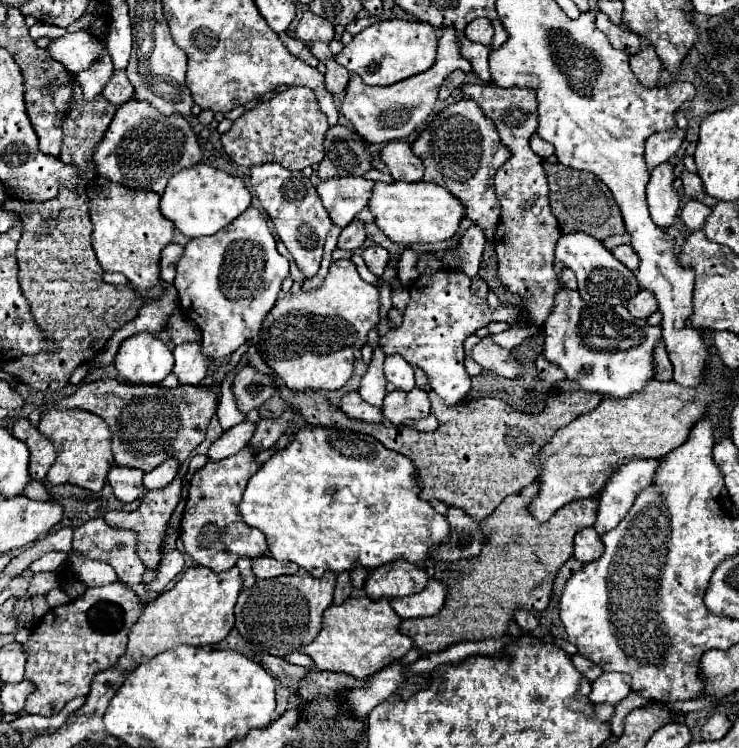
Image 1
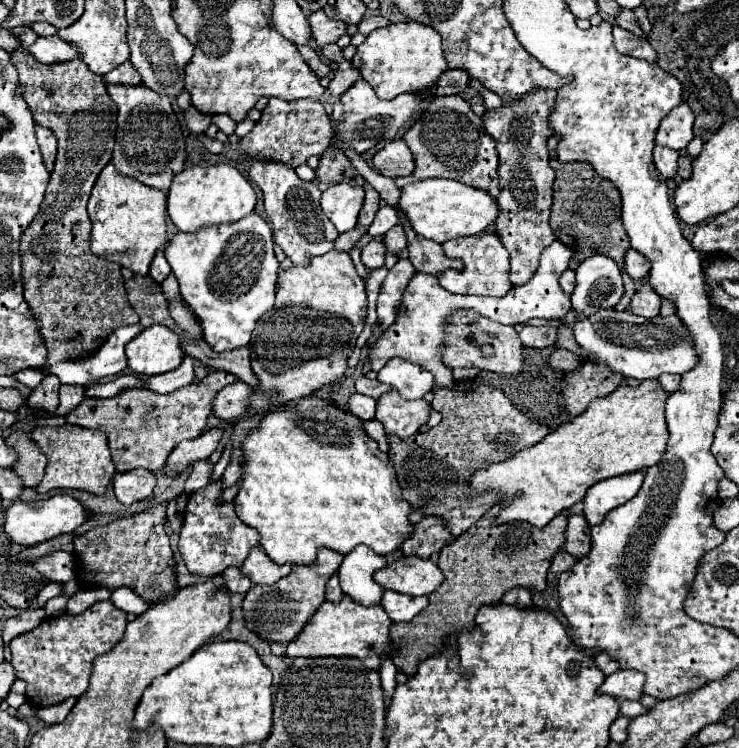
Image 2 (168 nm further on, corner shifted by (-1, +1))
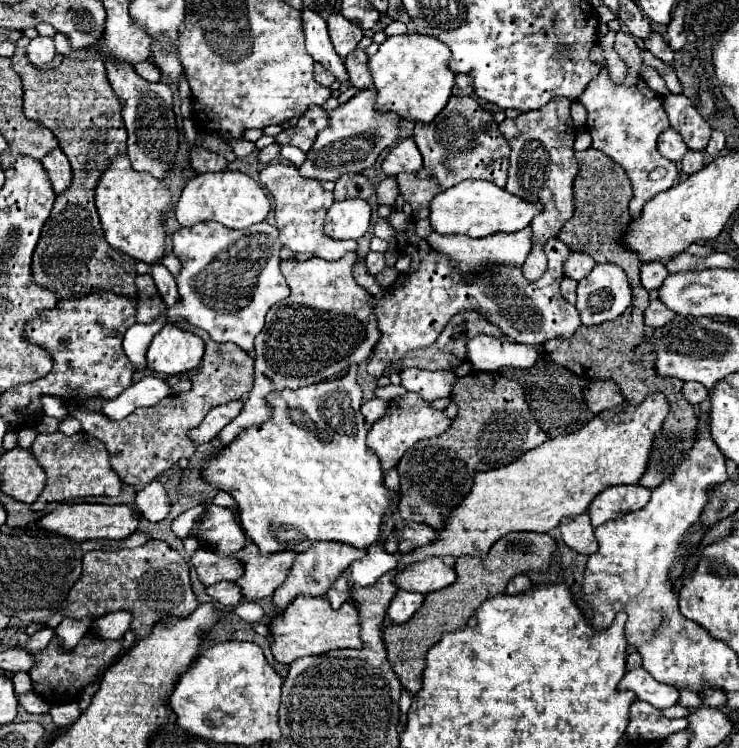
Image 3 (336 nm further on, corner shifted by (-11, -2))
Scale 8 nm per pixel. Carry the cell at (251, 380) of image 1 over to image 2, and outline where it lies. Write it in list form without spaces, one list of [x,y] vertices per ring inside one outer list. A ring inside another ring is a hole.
[[[235,381],[233,385],[227,385],[225,389],[221,389],[221,393],[217,393],[217,397],[213,399],[213,413],[221,419],[235,419],[247,413],[247,405],[249,405],[249,397],[253,395],[253,389],[243,383],[243,381]]]

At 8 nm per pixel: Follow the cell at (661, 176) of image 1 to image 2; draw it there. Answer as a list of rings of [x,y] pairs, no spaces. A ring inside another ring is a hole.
[[[667,147],[653,149],[653,161],[655,161],[655,167],[661,173],[661,177],[673,179],[677,175],[677,159],[679,159],[677,151],[671,151]]]

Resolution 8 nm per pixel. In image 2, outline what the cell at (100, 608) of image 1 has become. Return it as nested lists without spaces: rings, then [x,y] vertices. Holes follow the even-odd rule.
[[[97,601],[91,609],[85,609],[79,615],[63,613],[59,617],[47,617],[37,629],[23,633],[11,641],[11,665],[15,675],[27,683],[27,701],[33,707],[51,707],[67,697],[81,697],[89,687],[89,677],[93,671],[93,661],[99,655],[109,653],[125,635],[127,613],[117,609],[111,601]]]

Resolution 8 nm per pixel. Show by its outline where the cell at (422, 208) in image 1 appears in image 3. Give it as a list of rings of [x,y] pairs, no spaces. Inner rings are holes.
[[[465,180],[435,196],[435,200],[431,202],[429,220],[433,230],[439,234],[465,234],[471,238],[483,238],[495,232],[519,232],[527,228],[533,216],[537,216],[541,210],[541,204],[525,202],[519,196],[513,196],[507,190],[495,186],[493,182]]]

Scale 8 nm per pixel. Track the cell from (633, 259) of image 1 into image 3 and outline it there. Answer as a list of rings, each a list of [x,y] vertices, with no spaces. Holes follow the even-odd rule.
[[[651,262],[651,264],[643,264],[641,266],[641,284],[645,290],[657,290],[661,288],[663,280],[667,278],[667,270],[661,262]]]

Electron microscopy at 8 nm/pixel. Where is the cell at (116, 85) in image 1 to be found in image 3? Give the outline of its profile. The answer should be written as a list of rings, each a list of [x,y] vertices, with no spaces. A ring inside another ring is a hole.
[[[143,60],[143,62],[135,64],[133,68],[135,68],[135,72],[137,72],[141,78],[145,78],[145,80],[149,80],[149,82],[159,82],[161,72],[159,72],[159,68],[155,66],[153,60]]]

